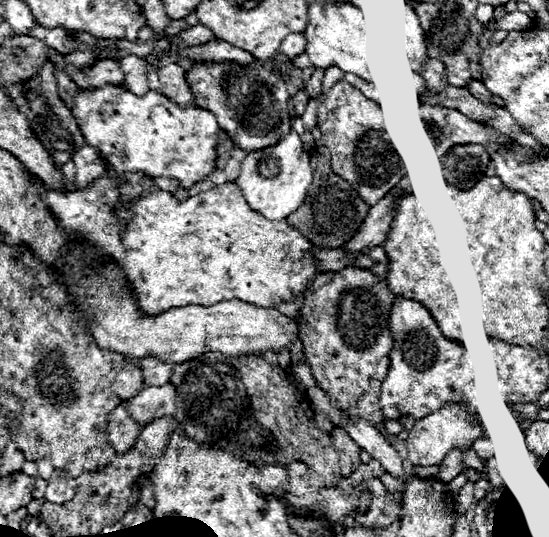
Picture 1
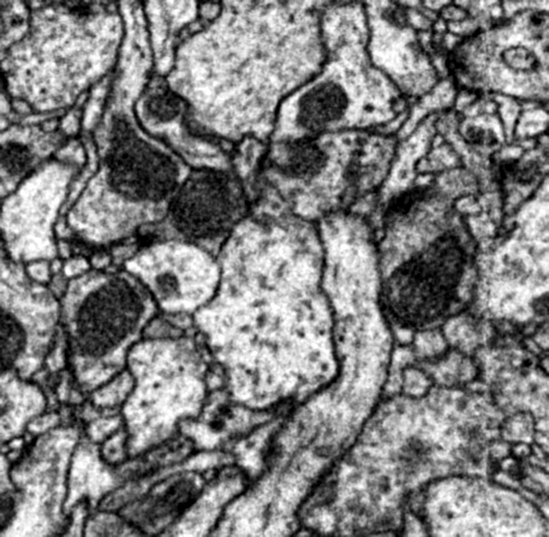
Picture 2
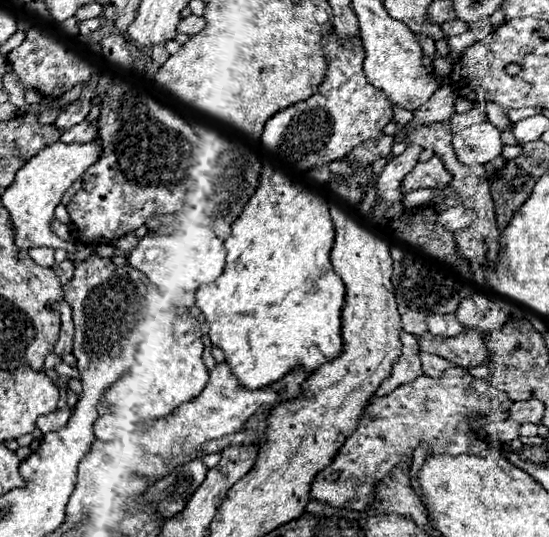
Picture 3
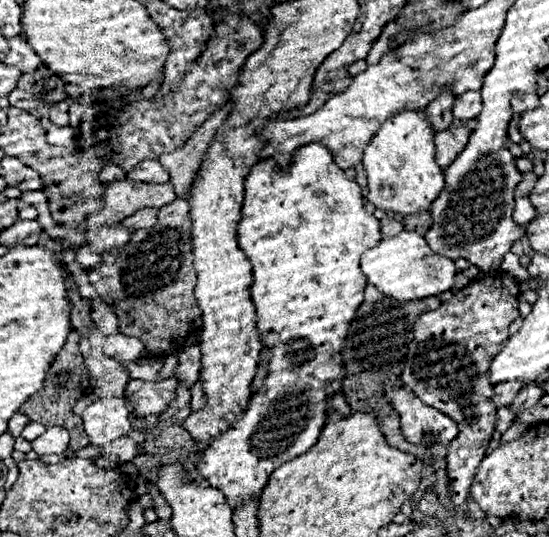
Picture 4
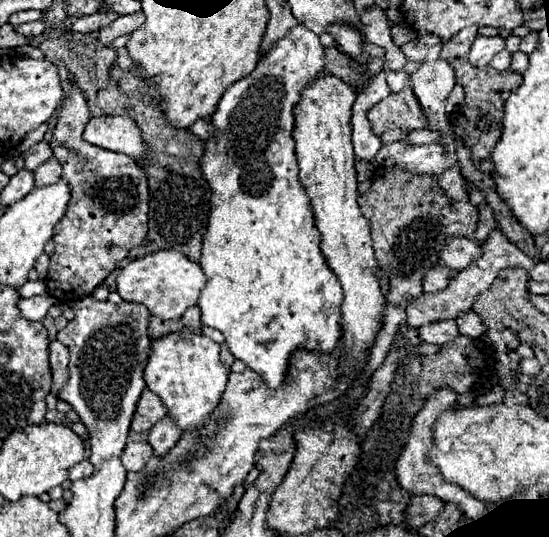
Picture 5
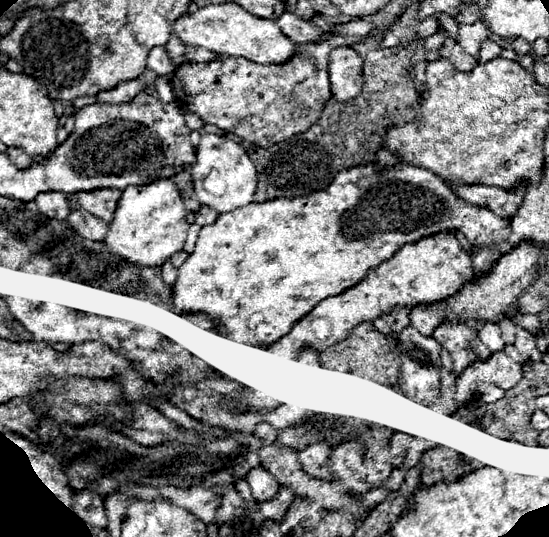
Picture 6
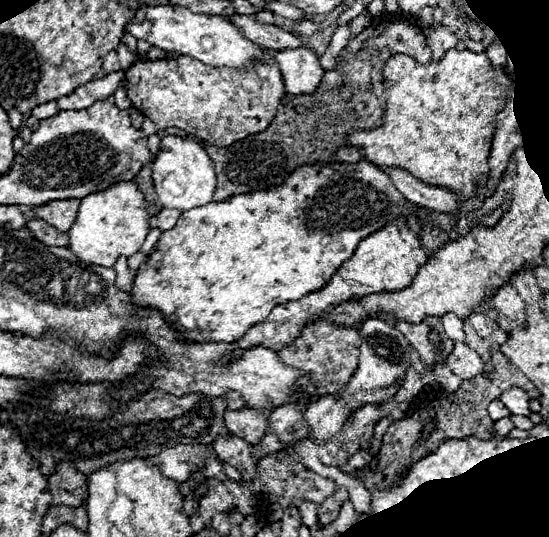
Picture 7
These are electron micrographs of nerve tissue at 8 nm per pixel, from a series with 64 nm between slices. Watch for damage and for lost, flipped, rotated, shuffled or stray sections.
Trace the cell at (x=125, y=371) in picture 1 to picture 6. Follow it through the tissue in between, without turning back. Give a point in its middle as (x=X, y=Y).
(x=262, y=485)

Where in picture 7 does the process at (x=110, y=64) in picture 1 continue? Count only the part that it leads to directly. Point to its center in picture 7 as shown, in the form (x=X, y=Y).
(x=46, y=234)

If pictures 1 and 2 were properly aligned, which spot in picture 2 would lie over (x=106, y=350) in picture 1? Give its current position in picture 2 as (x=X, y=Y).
(x=379, y=407)

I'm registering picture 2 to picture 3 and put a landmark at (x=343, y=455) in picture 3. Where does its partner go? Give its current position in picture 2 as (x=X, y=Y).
(x=333, y=483)

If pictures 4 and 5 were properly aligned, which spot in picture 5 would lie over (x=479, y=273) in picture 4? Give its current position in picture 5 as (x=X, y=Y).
(x=92, y=292)

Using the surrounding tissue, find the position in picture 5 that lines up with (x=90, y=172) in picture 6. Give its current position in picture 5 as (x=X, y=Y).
(x=119, y=409)

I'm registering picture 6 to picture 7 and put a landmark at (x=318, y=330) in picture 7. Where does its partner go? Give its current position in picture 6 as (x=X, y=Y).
(x=358, y=331)

